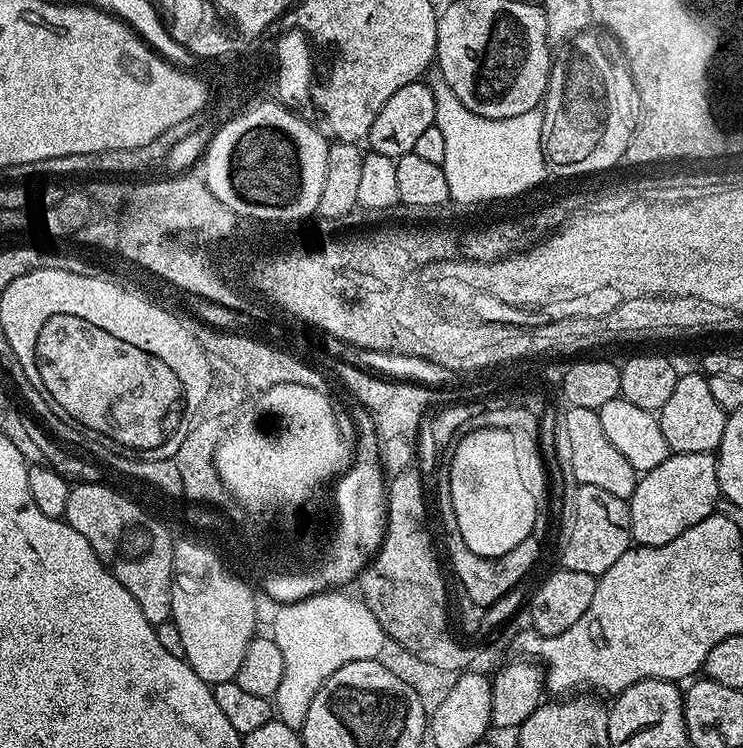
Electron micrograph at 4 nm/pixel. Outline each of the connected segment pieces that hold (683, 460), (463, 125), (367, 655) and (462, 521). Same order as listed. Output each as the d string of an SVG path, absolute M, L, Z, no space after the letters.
M682 452L668 456L661 466L643 473L629 500L633 541L641 547L662 546L683 530L715 513L720 500L716 457L709 452Z
M437 83L432 88L436 99L435 128L442 132L442 139L446 142L446 158L443 162L443 170L446 174L446 186L449 197L460 204L480 204L483 200L508 200L511 196L520 196L523 192L531 190L535 184L544 180L546 165L544 151L542 150L542 118L543 111L518 114L518 118L482 118L466 106L450 90L446 83Z
M327 590L296 604L281 604L272 616L272 641L282 654L282 682L274 697L275 715L286 726L299 730L314 694L334 674L355 660L375 660L386 639L378 618L370 614L363 599L347 596L344 590Z
M470 430L465 431L455 441L450 452L449 488L457 528L461 531L462 542L479 556L506 554L514 550L514 546L518 546L522 538L533 535L537 527L537 524L530 520L528 492L522 491L520 476L512 476L512 460L506 460L510 456L512 456L511 445L498 440L498 436L475 436Z

